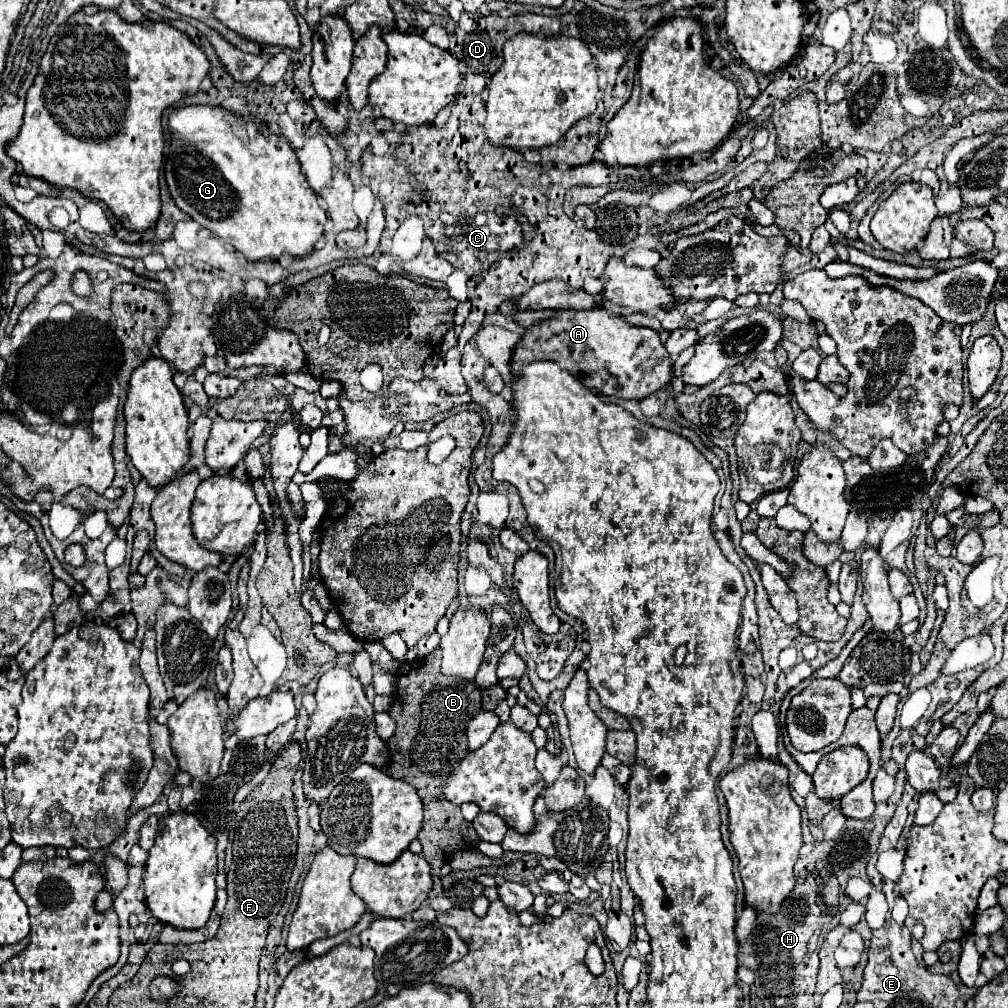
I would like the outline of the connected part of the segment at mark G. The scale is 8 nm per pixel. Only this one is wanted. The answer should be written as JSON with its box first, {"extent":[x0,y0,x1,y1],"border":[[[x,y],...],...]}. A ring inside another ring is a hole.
{"extent":[164,106,328,260],"border":[[[182,106],[170,112],[170,148],[164,162],[164,176],[176,206],[190,214],[200,226],[232,244],[246,260],[276,260],[288,252],[296,258],[312,252],[328,220],[316,192],[306,184],[290,142],[276,134],[264,134],[264,124],[244,118],[222,106]]]}

